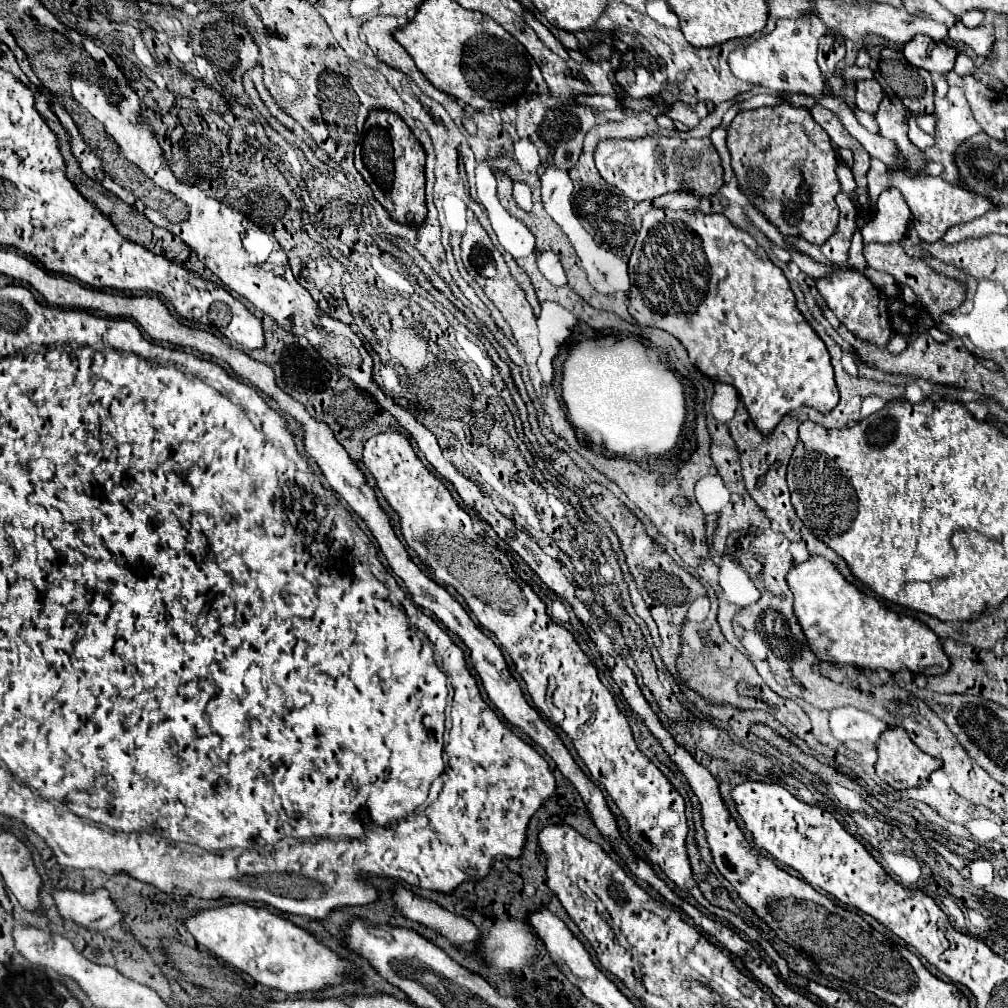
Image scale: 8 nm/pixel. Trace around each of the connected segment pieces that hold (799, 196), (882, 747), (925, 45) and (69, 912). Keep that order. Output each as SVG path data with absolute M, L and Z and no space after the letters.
M789 102L773 108L743 110L735 116L727 130L727 148L731 154L731 166L737 176L741 192L747 196L749 204L759 210L783 236L805 238L807 242L821 246L835 234L839 208L835 196L841 192L841 182L837 178L837 158L827 132L813 120L809 110L795 108Z
M887 728L879 742L877 742L877 752L879 752L879 760L875 764L875 770L877 770L877 776L887 782L889 786L893 786L895 790L909 790L909 788L917 788L923 780L929 778L931 772L939 770L943 764L933 758L933 756L927 756L925 752L921 752L909 738L909 734L903 730L903 728Z
M915 36L911 42L905 44L903 54L913 66L919 66L927 72L945 74L953 68L957 50L947 46L945 42L935 42L927 36Z
M59 890L53 892L55 906L63 920L71 920L89 930L109 930L121 922L121 912L113 906L107 890L95 890L91 894Z

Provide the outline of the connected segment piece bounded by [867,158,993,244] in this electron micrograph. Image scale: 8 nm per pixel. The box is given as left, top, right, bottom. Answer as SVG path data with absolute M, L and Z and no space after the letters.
M871 158L871 168L867 172L867 186L873 202L874 214L877 211L876 202L881 190L887 188L887 186L897 186L903 192L903 196L905 196L905 200L907 200L907 204L911 208L913 228L915 228L917 236L921 240L929 242L929 244L941 240L943 234L947 232L947 228L971 222L971 220L983 216L985 212L989 212L993 208L993 204L987 202L987 198L979 198L979 196L971 194L969 190L963 190L961 186L954 186L944 181L940 176L917 176L917 178L911 178L911 176L905 176L903 172L889 176L885 172L883 162L879 162L875 158Z

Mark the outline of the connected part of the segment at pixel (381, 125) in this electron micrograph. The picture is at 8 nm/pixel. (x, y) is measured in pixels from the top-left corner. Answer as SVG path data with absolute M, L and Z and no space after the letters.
M373 110L365 122L363 140L355 148L355 168L371 186L377 202L399 224L419 226L425 222L425 150L397 114Z

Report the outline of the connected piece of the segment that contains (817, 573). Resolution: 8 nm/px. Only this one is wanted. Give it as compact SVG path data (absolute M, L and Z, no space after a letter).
M809 558L807 562L793 566L787 574L787 584L795 596L795 604L793 604L795 618L809 642L811 652L821 662L855 666L855 668L873 670L873 672L887 670L891 674L897 674L903 668L907 668L913 674L925 674L935 668L941 668L941 664L943 664L943 674L947 674L947 670L951 666L949 658L945 656L939 638L925 624L921 624L909 616L901 616L893 610L887 610L875 598L861 594L853 584L847 584L847 580L837 572L837 568L831 562L827 562L825 558Z

